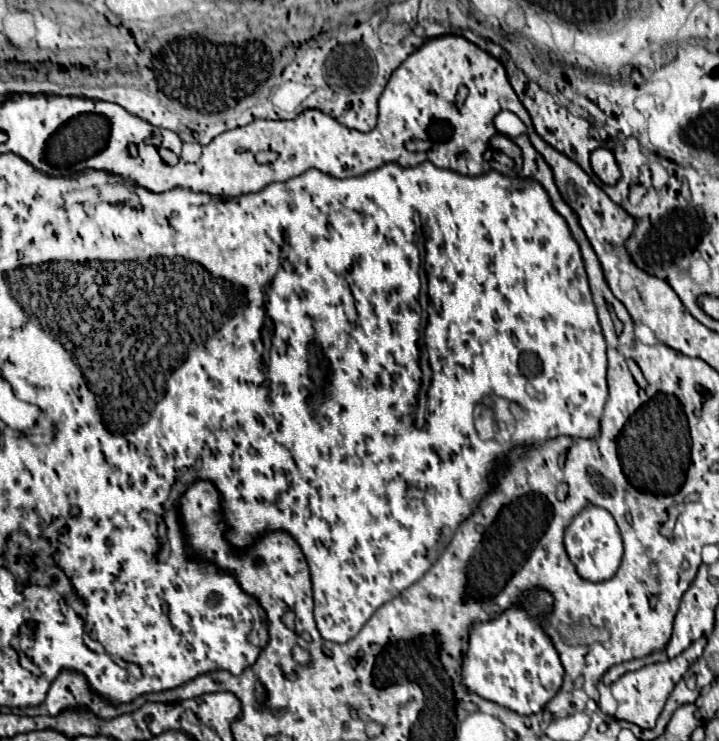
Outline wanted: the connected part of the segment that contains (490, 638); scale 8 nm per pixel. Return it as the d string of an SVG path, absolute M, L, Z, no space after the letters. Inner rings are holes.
M536 589L524 597L524 607L508 609L492 621L476 625L470 635L468 655L462 663L464 685L480 697L508 707L520 715L540 713L544 705L558 693L564 675L552 641L540 629L540 619L550 611L550 607L550 595L542 589Z

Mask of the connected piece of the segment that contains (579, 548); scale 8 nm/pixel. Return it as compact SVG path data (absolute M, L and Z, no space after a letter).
M594 505L582 509L572 519L572 523L566 527L566 535L568 535L568 557L574 563L574 567L580 573L582 579L586 579L586 581L606 581L606 579L614 577L614 573L620 565L624 548L618 525L606 509L594 507Z

